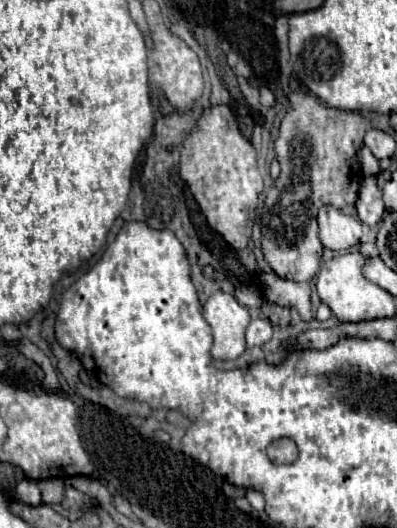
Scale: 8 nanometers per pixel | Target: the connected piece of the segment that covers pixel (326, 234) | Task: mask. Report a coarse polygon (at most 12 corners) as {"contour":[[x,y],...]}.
{"contour":[[331,205],[319,209],[325,249],[345,249],[361,237],[361,221]]}

